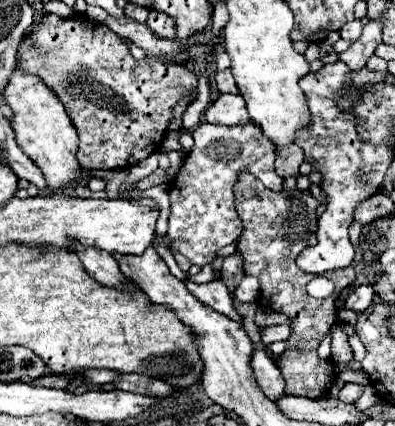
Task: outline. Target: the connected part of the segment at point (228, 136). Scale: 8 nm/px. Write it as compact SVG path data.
M199 123L191 131L195 145L187 153L175 181L169 185L169 195L171 195L171 217L169 217L169 231L167 235L173 239L173 247L183 253L191 263L197 265L207 265L213 263L217 253L239 239L243 231L243 223L239 219L239 213L233 203L233 185L237 181L237 175L241 169L249 169L261 183L271 189L271 191L281 191L283 189L283 179L275 173L275 145L267 137L263 137L261 129L253 123L247 125L235 125L235 127L225 127L225 125L214 125L211 123Z

